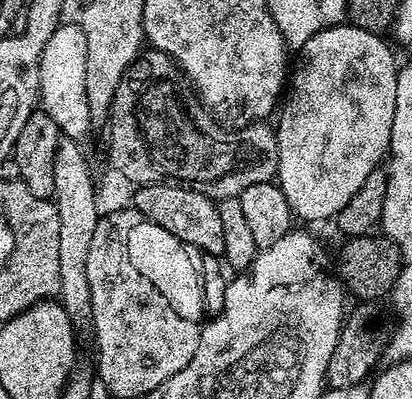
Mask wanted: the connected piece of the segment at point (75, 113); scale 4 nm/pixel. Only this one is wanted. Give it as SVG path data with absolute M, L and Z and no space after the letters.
M62 22L55 34L47 38L47 46L43 46L43 58L39 58L39 90L40 111L51 114L62 137L85 142L89 127L94 127L95 121L87 106L87 34L83 34L80 23Z

